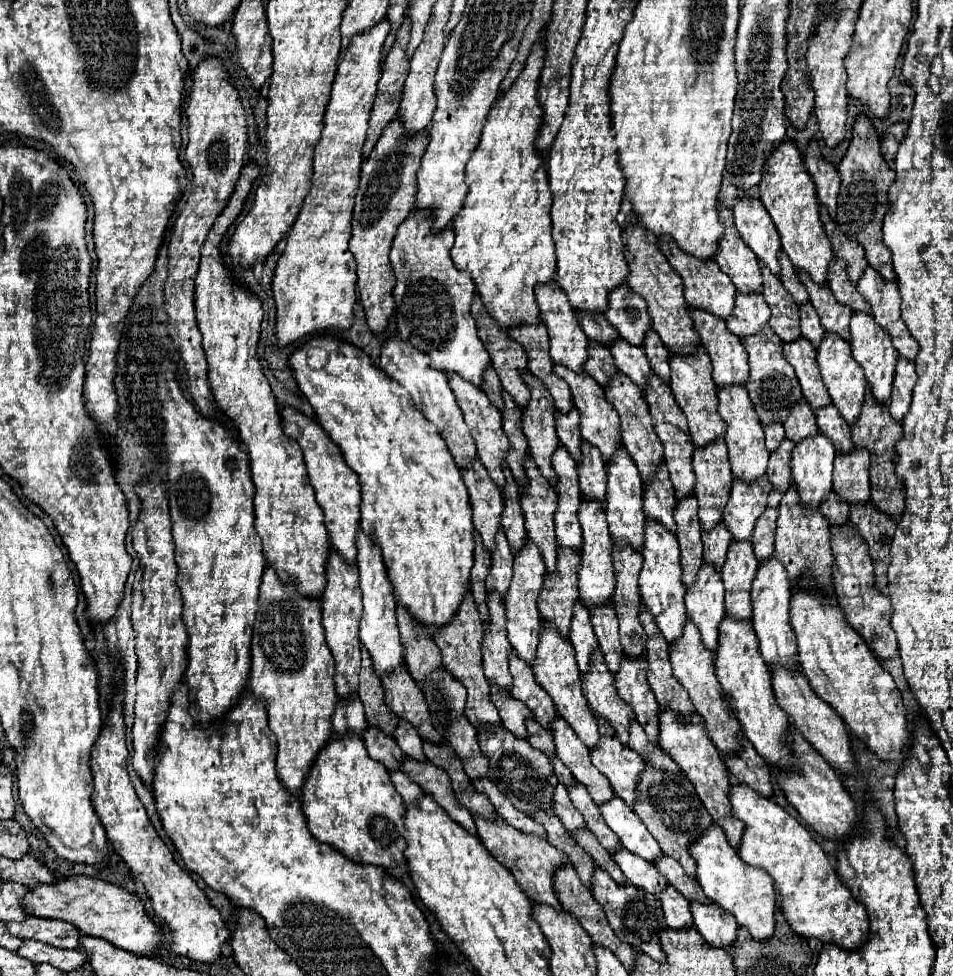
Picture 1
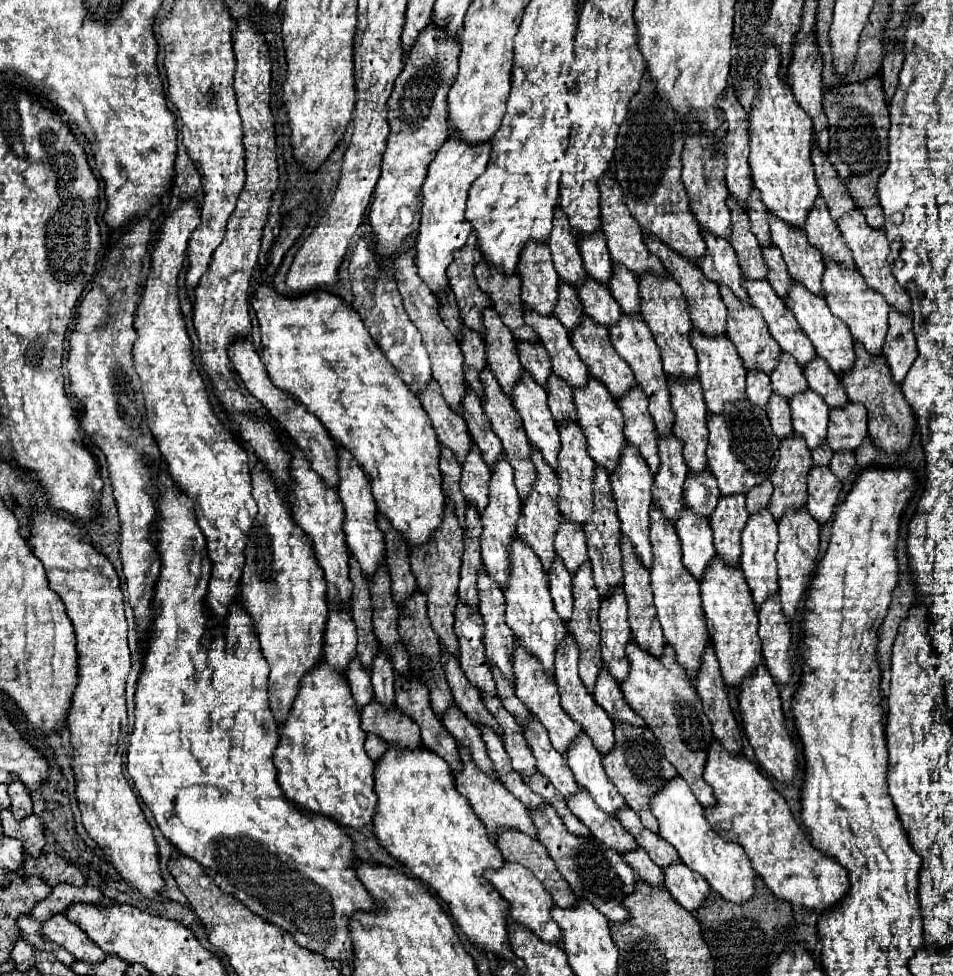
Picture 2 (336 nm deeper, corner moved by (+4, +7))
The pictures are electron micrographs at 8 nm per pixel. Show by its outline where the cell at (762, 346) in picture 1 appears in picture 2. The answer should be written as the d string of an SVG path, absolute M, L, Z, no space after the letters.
M719 287L719 293L727 305L727 337L735 343L743 363L747 369L759 369L759 371L765 371L767 375L775 369L777 361L779 361L779 355L781 355L781 347L779 343L771 337L769 329L767 329L767 323L763 319L763 315L749 303L741 303L733 291L729 291L729 287Z

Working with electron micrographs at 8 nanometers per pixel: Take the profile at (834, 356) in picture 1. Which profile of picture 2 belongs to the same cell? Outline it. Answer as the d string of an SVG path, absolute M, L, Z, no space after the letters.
M791 281L791 287L789 287L787 297L785 297L785 307L787 307L789 311L793 311L795 319L797 319L799 325L801 325L801 329L803 329L805 335L811 339L811 343L813 343L817 355L821 355L837 375L841 375L841 373L845 373L847 369L851 369L851 365L853 365L853 361L855 361L853 337L851 337L847 325L845 325L839 317L835 317L835 315L831 313L829 305L825 303L823 297L813 295L805 285L799 285L797 281Z

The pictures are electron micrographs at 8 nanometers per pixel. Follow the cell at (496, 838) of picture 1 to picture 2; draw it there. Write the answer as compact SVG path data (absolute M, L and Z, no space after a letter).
M459 745L459 755L461 755L463 769L461 769L459 773L455 773L457 791L459 791L463 797L469 799L473 811L475 811L475 813L479 815L479 819L485 823L485 827L487 827L487 831L489 831L489 837L495 841L495 831L497 831L497 827L513 827L513 829L517 829L517 831L523 831L523 833L535 837L537 831L535 831L535 825L533 825L533 821L531 821L531 817L529 817L527 807L525 807L519 799L515 799L509 791L505 791L505 787L503 787L503 783L501 783L499 779L493 779L493 777L489 777L487 773L479 771L479 767L477 767L477 765L473 763L473 759L469 757L469 749L467 749L467 747Z

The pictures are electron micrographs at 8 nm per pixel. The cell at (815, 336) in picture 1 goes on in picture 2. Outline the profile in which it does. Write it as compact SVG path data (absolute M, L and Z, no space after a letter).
M767 245L767 247L763 247L763 259L765 259L765 265L769 269L769 273L767 273L769 285L775 289L775 293L781 299L785 299L791 277L787 273L787 267L785 267L785 261L781 257L781 251L775 245Z

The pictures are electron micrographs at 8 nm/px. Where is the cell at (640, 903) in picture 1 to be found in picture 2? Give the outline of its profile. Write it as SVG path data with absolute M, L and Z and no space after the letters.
M543 803L541 811L529 809L529 813L537 827L537 841L545 845L547 853L557 865L557 871L569 883L571 891L577 897L593 903L593 907L597 907L597 911L601 911L609 921L617 921L617 923L625 921L629 917L629 911L623 907L623 899L629 893L633 893L637 879L633 869L623 861L623 857L617 851L605 847L595 837L571 835L565 829L559 815L553 811L553 807L549 807L549 803Z

